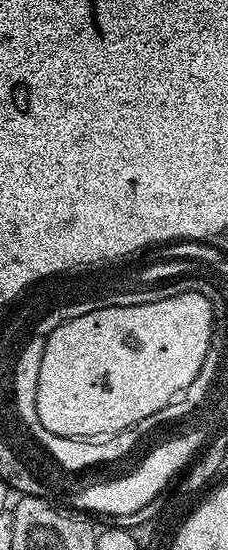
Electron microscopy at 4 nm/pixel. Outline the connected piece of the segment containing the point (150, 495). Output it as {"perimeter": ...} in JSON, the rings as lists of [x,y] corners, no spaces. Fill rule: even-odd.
{"perimeter":[[[175,437],[168,441],[161,440],[159,444],[146,457],[144,455],[141,458],[142,463],[134,471],[120,475],[105,486],[73,492],[69,496],[73,505],[71,508],[82,513],[90,511],[114,517],[132,515],[144,508],[157,497],[157,492],[179,473],[180,467],[188,466],[188,459],[194,455],[198,446],[198,437],[186,437],[186,440]]]}

